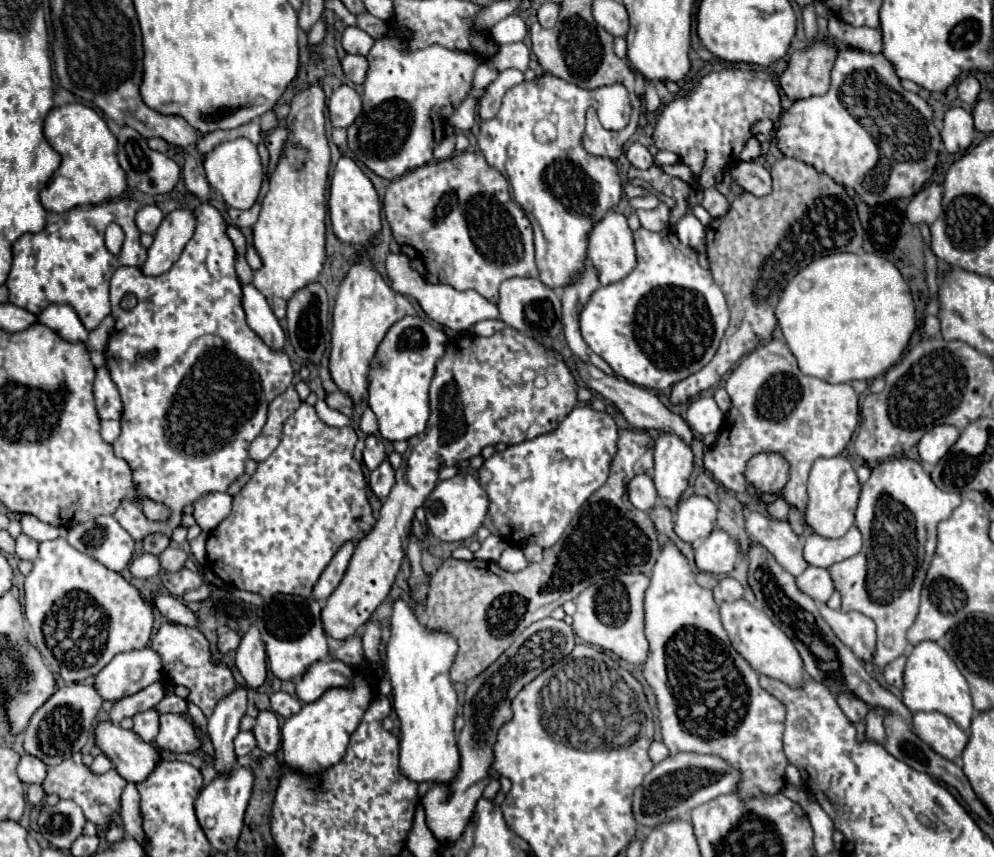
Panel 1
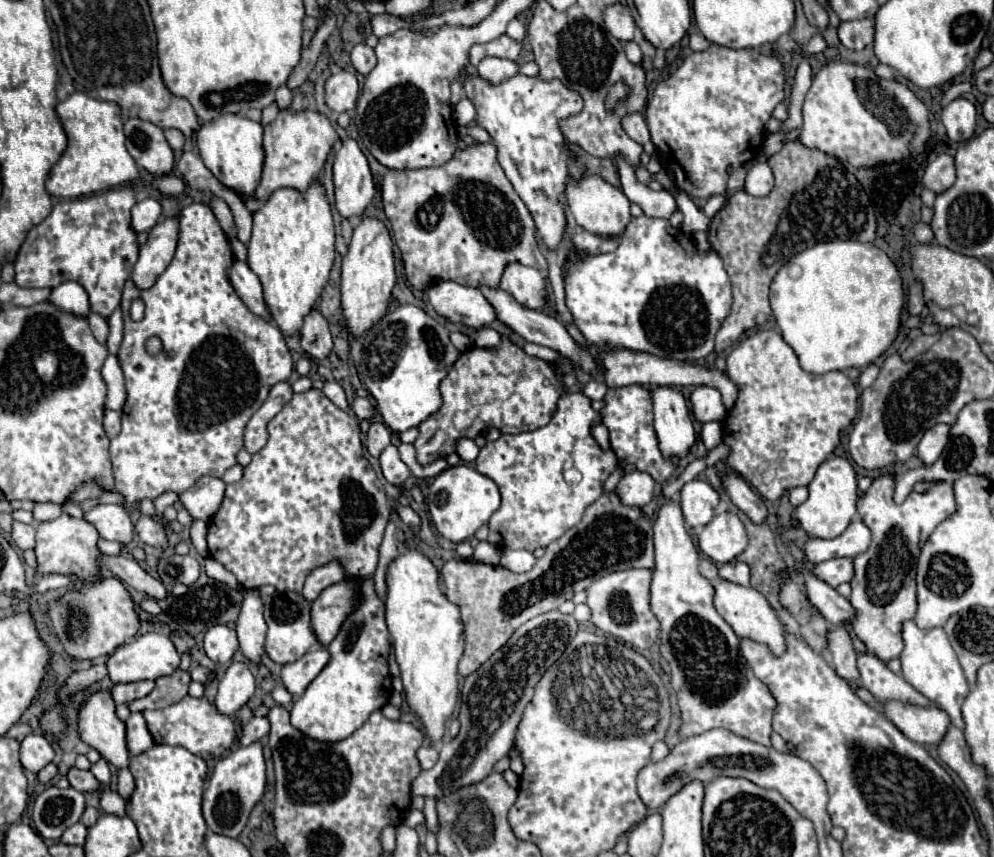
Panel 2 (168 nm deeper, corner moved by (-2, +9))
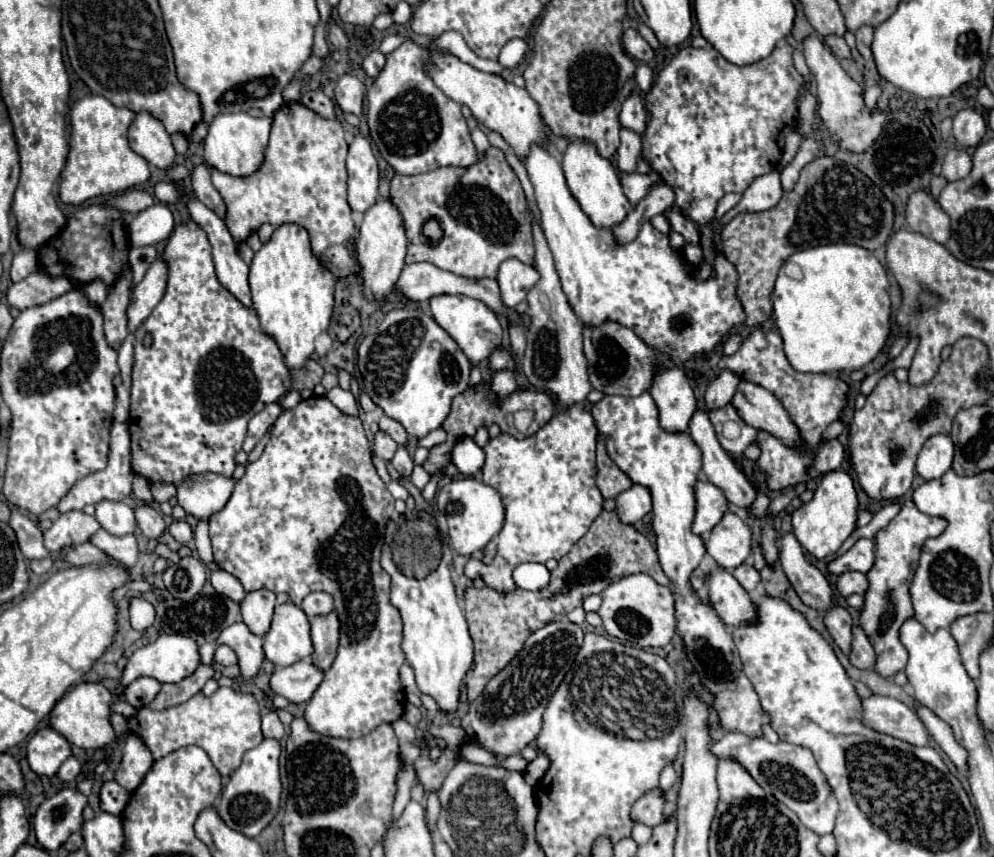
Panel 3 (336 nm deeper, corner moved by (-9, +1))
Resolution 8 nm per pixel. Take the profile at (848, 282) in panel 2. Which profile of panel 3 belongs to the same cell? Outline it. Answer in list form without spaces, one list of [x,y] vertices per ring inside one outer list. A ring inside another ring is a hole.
[[[831,243],[793,253],[787,259],[787,263],[779,269],[771,293],[775,325],[779,329],[779,335],[783,337],[783,349],[791,367],[801,373],[837,373],[837,371],[851,373],[871,363],[879,355],[889,337],[891,299],[887,289],[889,289],[887,271],[873,257],[873,253],[865,251],[863,247]]]

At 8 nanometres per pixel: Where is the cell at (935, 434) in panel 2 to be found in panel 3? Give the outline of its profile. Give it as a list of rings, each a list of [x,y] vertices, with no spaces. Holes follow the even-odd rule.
[[[933,435],[925,441],[923,449],[917,455],[915,471],[925,479],[939,479],[951,469],[953,461],[953,441],[947,435]]]

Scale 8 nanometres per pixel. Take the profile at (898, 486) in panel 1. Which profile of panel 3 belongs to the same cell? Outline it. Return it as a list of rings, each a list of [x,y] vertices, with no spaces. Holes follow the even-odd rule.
[[[903,503],[901,513],[897,513],[897,517],[891,519],[889,525],[875,535],[877,559],[873,569],[867,573],[869,589],[865,593],[865,605],[861,611],[859,625],[875,649],[875,657],[877,657],[875,671],[881,677],[895,677],[895,673],[905,669],[907,651],[899,641],[899,627],[905,619],[913,617],[913,605],[909,599],[909,583],[913,581],[923,541],[929,537],[941,535],[943,529],[945,529],[945,519],[919,513],[915,503]]]

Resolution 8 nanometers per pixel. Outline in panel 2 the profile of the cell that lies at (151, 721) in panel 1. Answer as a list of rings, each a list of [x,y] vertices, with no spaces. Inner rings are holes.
[[[132,713],[126,719],[126,741],[130,755],[138,755],[154,745],[154,739],[146,727],[146,719],[142,713]]]

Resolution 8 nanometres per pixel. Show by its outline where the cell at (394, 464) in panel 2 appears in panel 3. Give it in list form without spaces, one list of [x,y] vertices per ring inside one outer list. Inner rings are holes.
[[[399,447],[399,449],[397,449],[397,453],[395,453],[395,457],[391,459],[391,463],[393,463],[393,467],[395,467],[403,477],[409,477],[411,471],[413,471],[413,465],[415,465],[405,447]]]

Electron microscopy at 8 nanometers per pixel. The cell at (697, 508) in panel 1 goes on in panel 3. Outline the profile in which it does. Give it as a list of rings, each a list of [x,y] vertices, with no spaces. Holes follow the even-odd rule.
[[[705,479],[697,481],[695,497],[697,497],[697,513],[693,521],[693,533],[703,535],[721,521],[721,515],[727,511],[727,499],[717,485]]]

